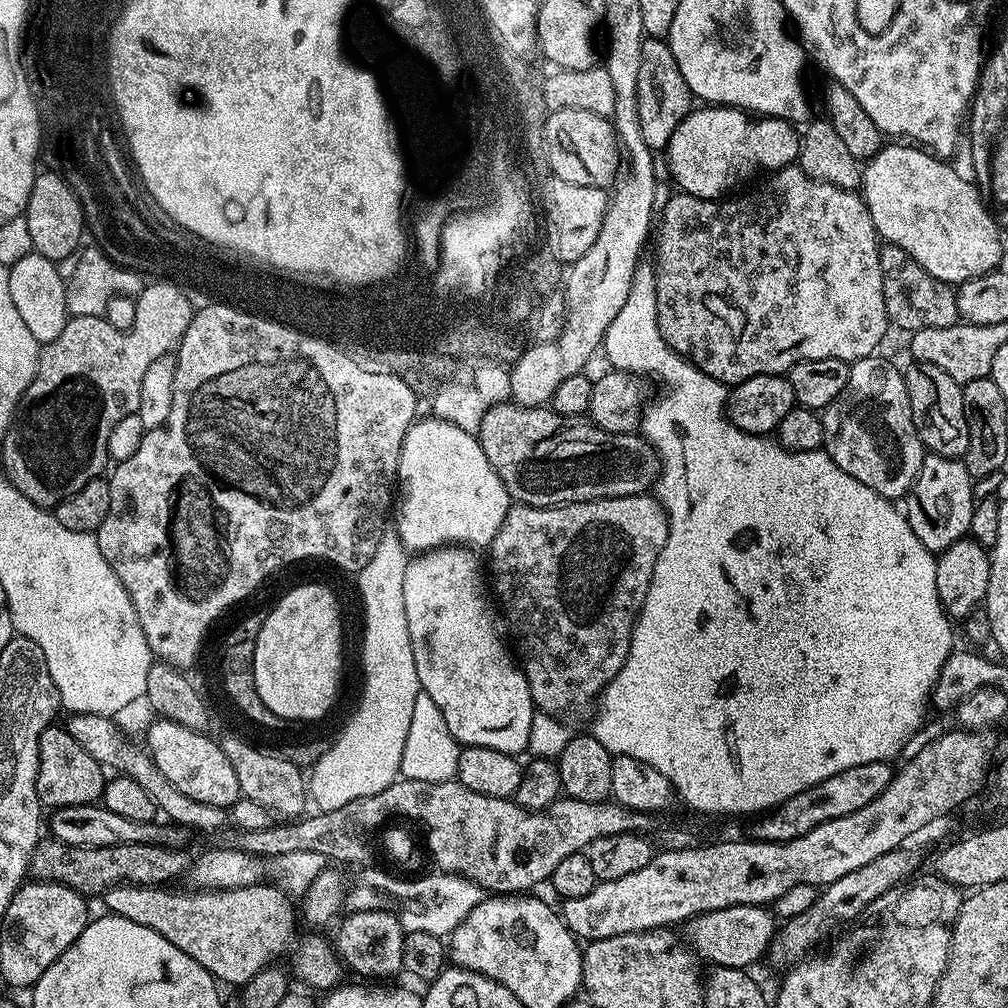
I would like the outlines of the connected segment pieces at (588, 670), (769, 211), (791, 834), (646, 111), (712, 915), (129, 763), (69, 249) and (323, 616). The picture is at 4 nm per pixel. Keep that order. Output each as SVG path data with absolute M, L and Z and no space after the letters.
M641 494L638 496L615 496L614 498L606 498L605 500L587 500L586 502L574 502L573 504L559 504L553 508L535 508L529 504L522 504L519 502L513 503L512 507L509 508L506 518L502 522L502 526L498 530L498 534L492 539L490 545L490 553L492 552L492 572L490 568L490 584L494 589L495 599L498 601L500 599L499 607L502 609L504 607L504 612L508 615L508 620L512 623L512 632L510 628L510 636L514 641L515 651L518 653L519 663L522 665L522 671L526 682L530 686L530 694L532 695L533 705L539 711L547 712L549 716L555 716L557 718L565 718L571 712L576 712L579 708L584 708L588 703L595 701L599 697L600 693L603 692L606 685L608 685L613 678L618 674L618 670L622 670L622 666L626 662L628 657L628 651L632 645L632 631L636 625L637 618L640 617L640 607L644 605L644 599L646 598L646 590L650 590L650 582L652 581L652 575L654 574L654 566L658 561L660 561L660 555L662 550L666 546L666 538L668 537L668 515L665 514L663 506L660 504L659 500L656 499L655 495L652 494Z
M789 166L781 168L769 175L768 180L761 188L756 188L753 192L748 192L745 196L733 195L731 198L717 198L715 200L707 200L706 198L698 198L691 196L682 191L677 191L676 196L672 196L663 204L658 212L658 223L654 228L654 240L656 236L656 262L654 261L654 271L656 274L656 318L658 330L662 334L662 338L679 356L683 356L685 360L695 364L697 368L701 368L707 376L712 376L715 380L719 380L725 386L735 386L743 383L744 380L754 378L755 375L778 375L787 373L798 362L803 360L817 360L818 358L838 358L839 360L861 360L867 356L873 355L877 351L876 348L884 340L884 335L890 329L890 321L886 314L886 302L884 301L884 275L880 266L880 249L881 241L876 235L876 227L870 218L870 210L864 204L864 197L859 191L851 188L839 188L830 182L818 182L814 178L807 176L799 166Z
M879 760L866 762L862 766L854 766L850 770L842 770L806 790L796 792L785 800L783 804L776 805L775 809L761 815L760 820L753 826L751 835L758 840L768 840L771 844L781 844L784 840L793 840L818 826L822 822L830 822L839 816L854 814L854 810L862 810L866 802L874 802L886 786L890 786L894 775L891 763Z
M645 39L638 58L638 90L636 94L638 126L642 128L642 138L646 146L653 150L667 149L674 130L684 121L694 104L694 97L688 91L686 78L674 62L674 54L663 39Z
M739 904L694 916L683 925L682 931L688 935L687 943L691 951L702 960L709 960L709 965L748 970L759 956L763 957L767 953L776 936L777 927L777 917L767 907L758 904Z
M73 712L67 718L69 720L66 721L66 727L70 738L74 738L74 742L78 742L78 746L82 746L82 750L86 750L86 754L90 754L90 758L97 760L105 769L116 768L112 770L119 775L134 778L134 782L138 782L138 786L142 786L142 790L146 790L146 794L154 798L157 809L163 815L164 812L168 815L165 817L171 823L189 830L197 828L200 832L219 833L229 827L230 816L225 809L210 806L210 802L198 802L198 798L190 798L190 794L182 794L182 790L178 790L178 786L174 786L174 782L170 782L170 778L166 778L166 774L162 774L162 770L158 770L158 766L152 763L147 751L141 745L139 748L115 724L117 721L113 717Z
M49 170L50 172L41 171L35 180L35 185L32 187L31 197L28 200L28 205L25 208L25 215L30 226L30 235L32 235L33 249L41 256L48 260L61 261L69 257L70 254L79 251L83 243L82 236L86 233L86 221L84 216L84 208L73 185L59 171Z
M300 584L297 588L292 588L273 608L267 613L265 624L261 632L257 634L254 641L254 686L258 690L258 698L262 698L264 705L274 714L278 714L287 722L293 720L320 720L332 708L332 703L336 700L336 691L340 688L340 655L344 648L340 645L340 604L336 601L336 596L324 584Z

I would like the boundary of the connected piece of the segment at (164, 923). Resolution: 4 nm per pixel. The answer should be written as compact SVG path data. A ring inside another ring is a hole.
M261 882L254 886L242 886L238 890L187 890L179 892L176 886L157 886L154 884L116 884L103 893L102 901L113 916L130 918L130 922L138 922L138 926L146 926L158 934L162 934L182 954L190 954L194 962L198 962L217 981L243 986L254 974L269 967L288 948L288 935L298 924L298 912L292 909L287 895L275 883Z

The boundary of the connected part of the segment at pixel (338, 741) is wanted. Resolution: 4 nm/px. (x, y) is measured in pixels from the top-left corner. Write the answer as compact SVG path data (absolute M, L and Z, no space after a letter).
M388 530L378 542L374 558L358 573L360 600L364 603L364 693L360 696L360 709L349 718L340 737L332 740L330 750L319 758L307 777L311 803L316 803L321 812L370 798L400 776L402 746L406 746L406 733L410 731L414 698L422 691L410 646L406 602L402 602L402 582L406 582L409 559L399 536Z

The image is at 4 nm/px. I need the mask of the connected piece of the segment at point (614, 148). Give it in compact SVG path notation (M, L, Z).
M590 110L560 112L548 124L548 142L552 164L560 172L560 178L576 180L576 186L602 189L607 189L617 179L622 153L609 117L590 114Z

